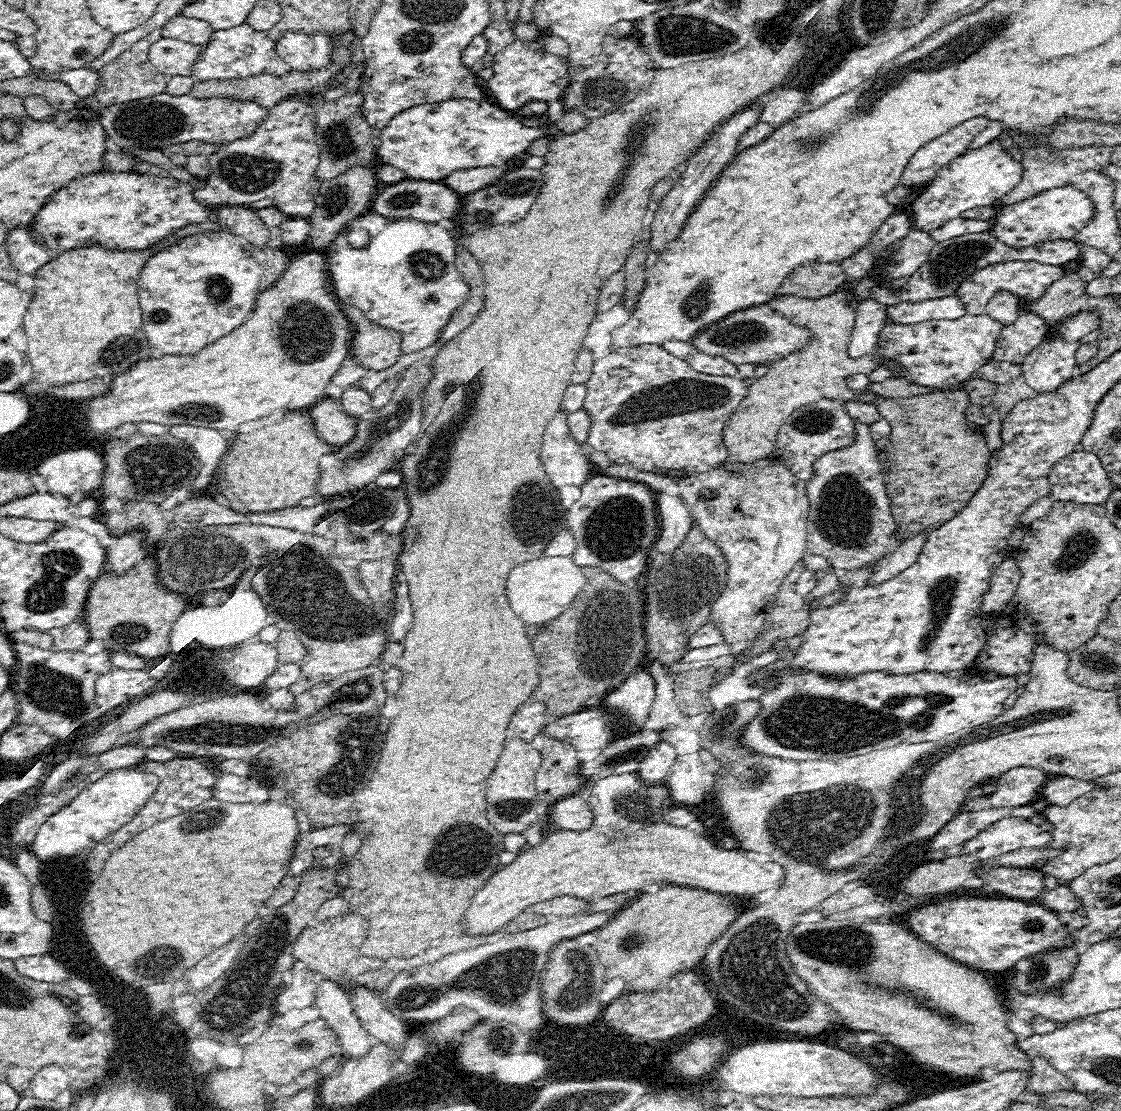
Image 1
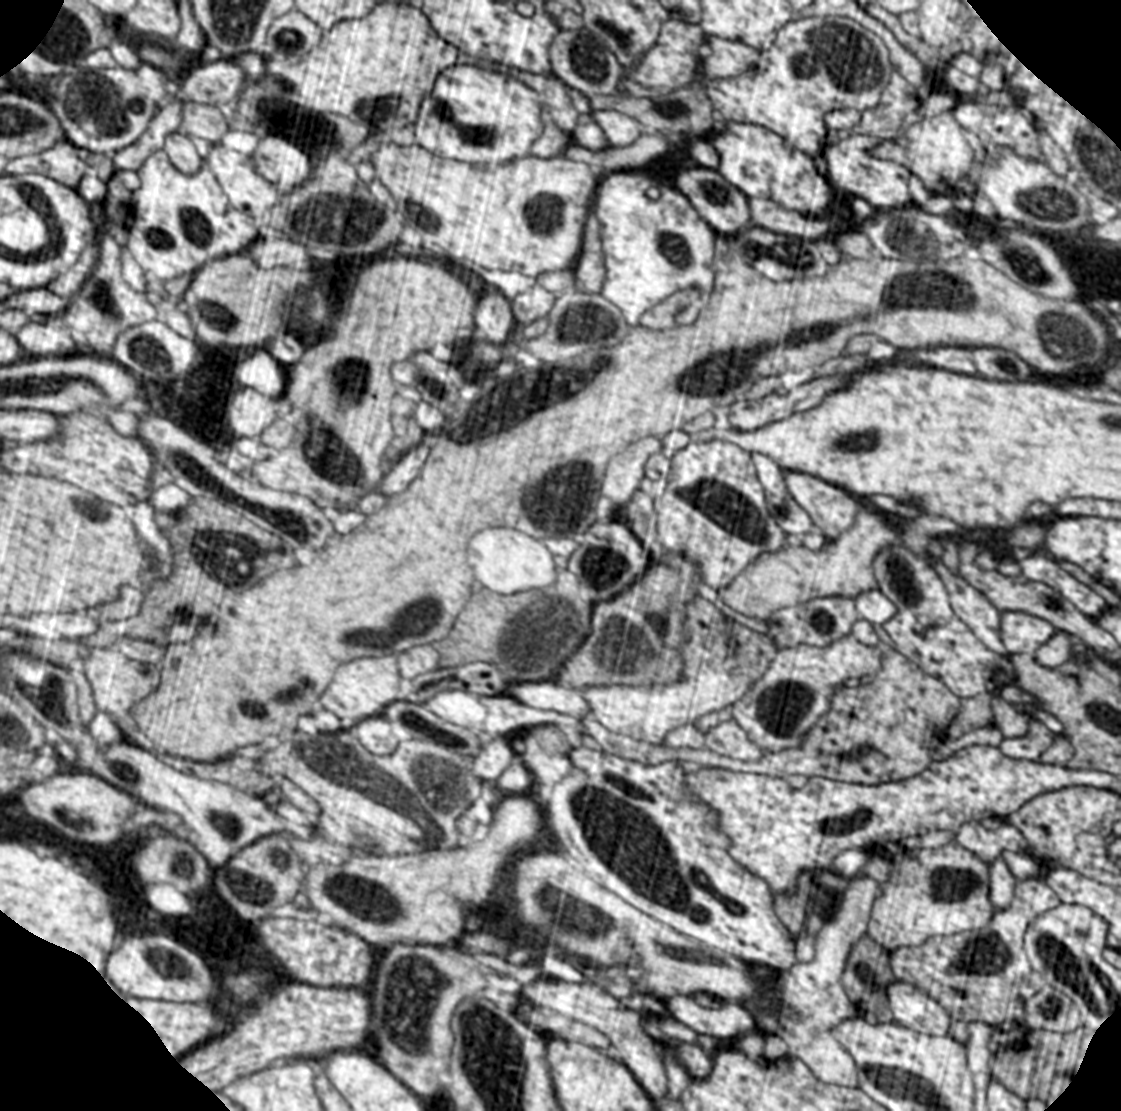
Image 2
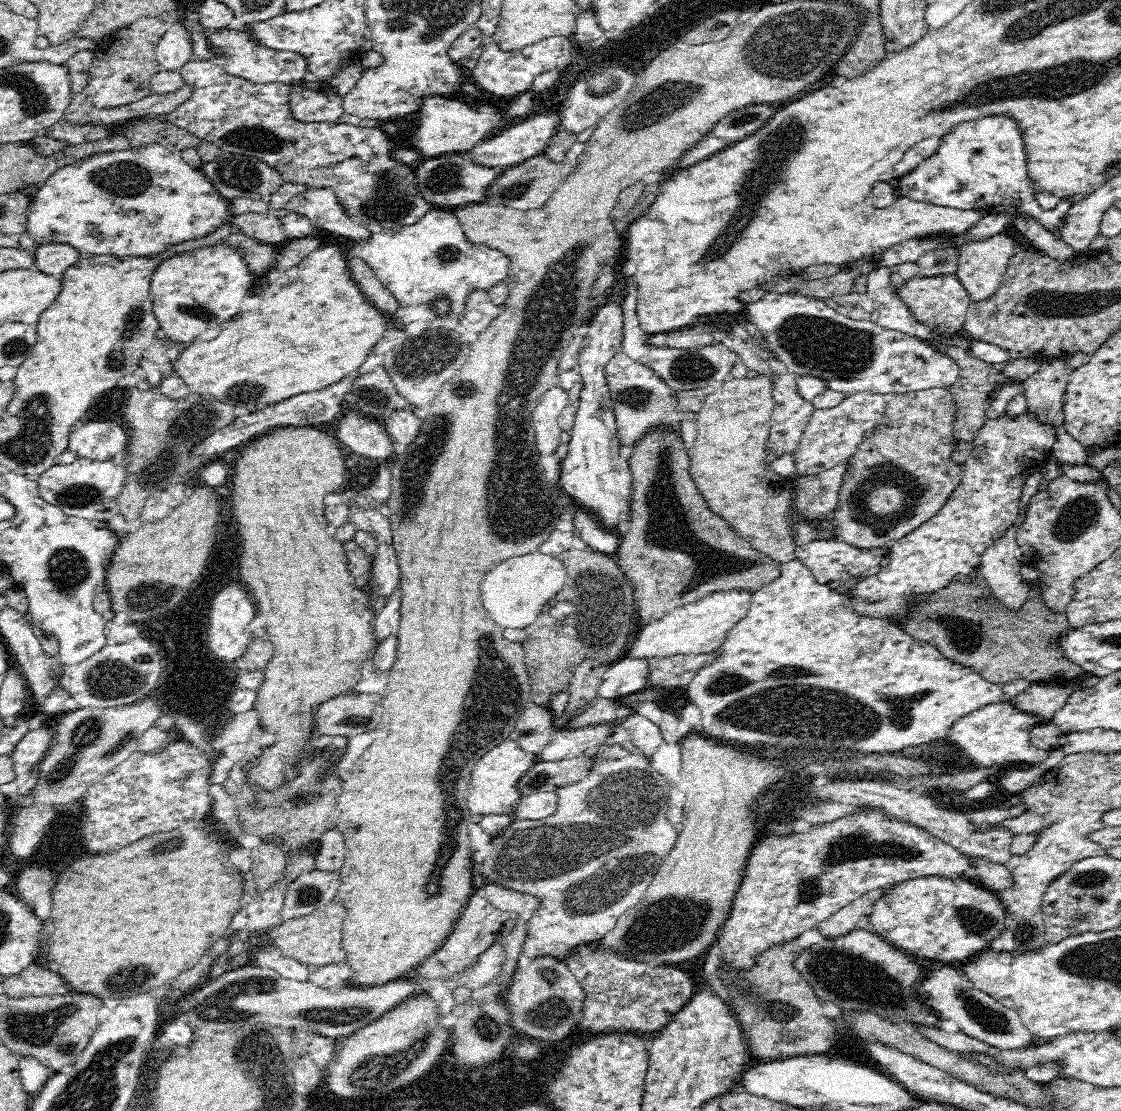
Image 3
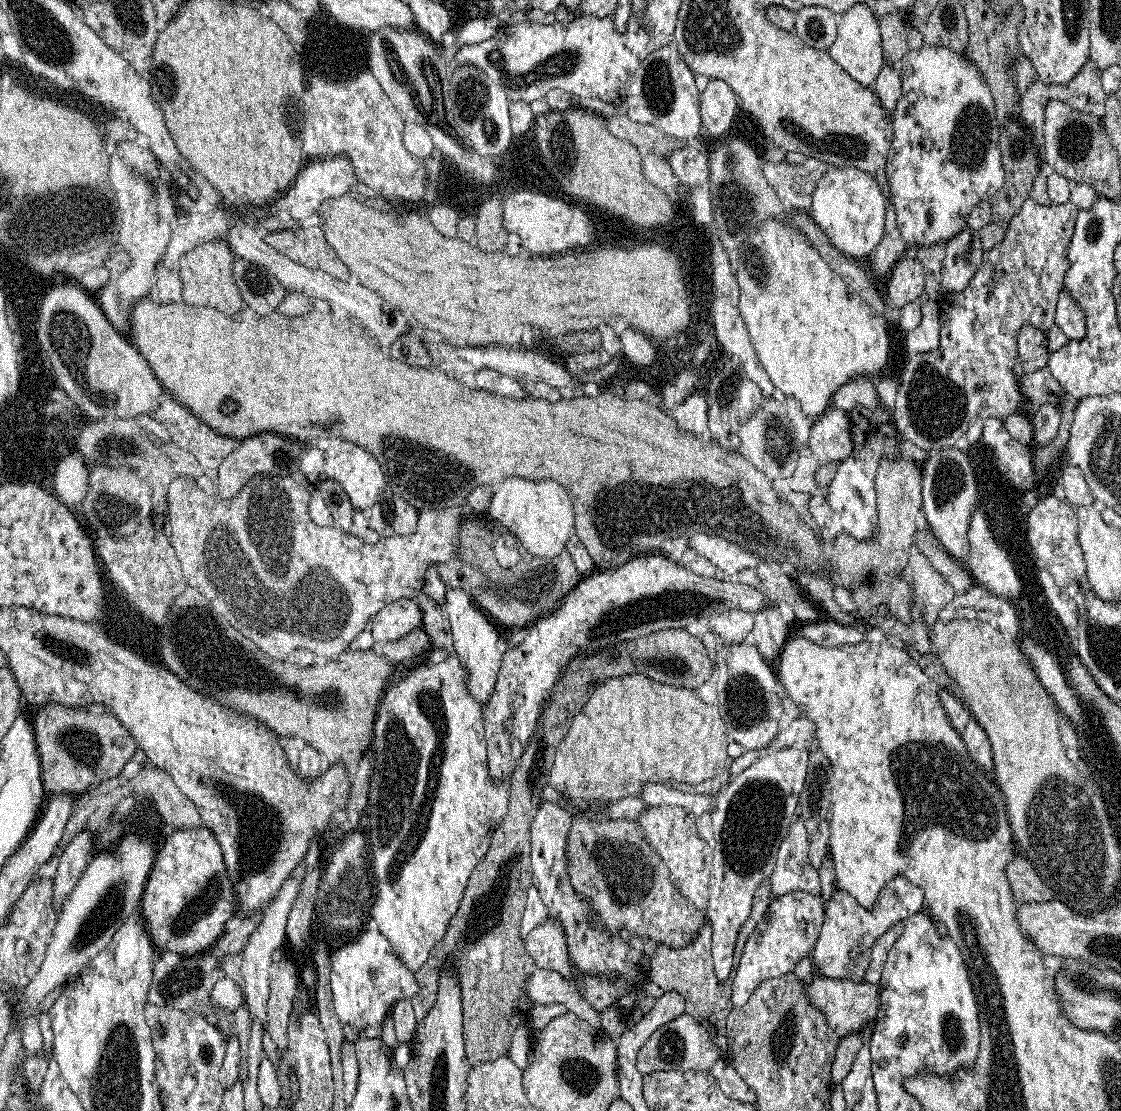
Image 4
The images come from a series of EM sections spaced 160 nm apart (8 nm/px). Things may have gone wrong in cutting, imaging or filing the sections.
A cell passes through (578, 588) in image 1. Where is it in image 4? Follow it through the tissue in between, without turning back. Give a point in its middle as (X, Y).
(539, 514)

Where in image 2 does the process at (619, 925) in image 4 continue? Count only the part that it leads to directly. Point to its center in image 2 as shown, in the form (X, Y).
(883, 731)

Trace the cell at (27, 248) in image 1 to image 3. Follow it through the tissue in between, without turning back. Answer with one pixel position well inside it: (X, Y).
(51, 259)

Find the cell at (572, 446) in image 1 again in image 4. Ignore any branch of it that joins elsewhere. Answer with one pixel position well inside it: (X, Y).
(731, 559)

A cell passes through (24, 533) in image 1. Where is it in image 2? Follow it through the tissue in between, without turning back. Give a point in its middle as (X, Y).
(184, 157)

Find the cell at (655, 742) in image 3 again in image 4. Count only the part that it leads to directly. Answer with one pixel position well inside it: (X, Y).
(400, 618)

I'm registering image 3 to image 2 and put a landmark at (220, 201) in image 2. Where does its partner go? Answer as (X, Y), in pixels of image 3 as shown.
(70, 522)

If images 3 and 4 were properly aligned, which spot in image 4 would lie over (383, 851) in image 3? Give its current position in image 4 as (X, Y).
(278, 358)

